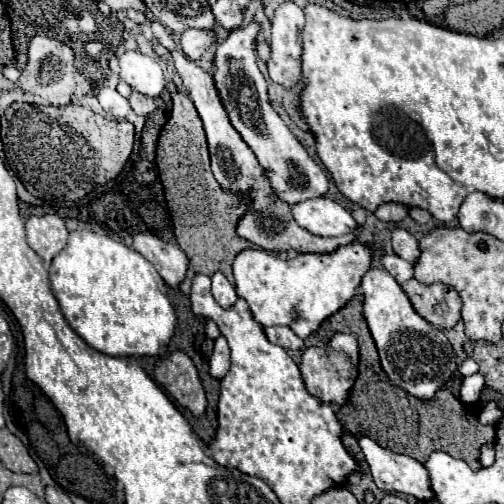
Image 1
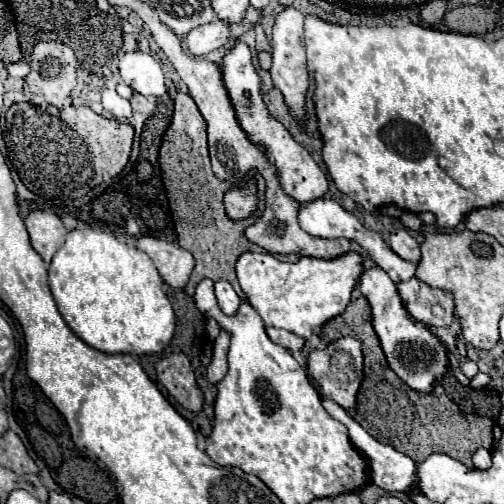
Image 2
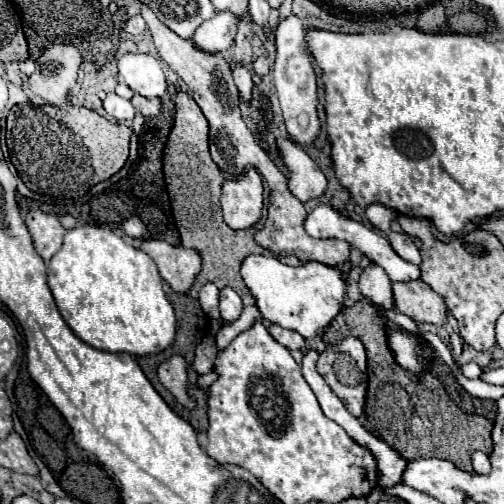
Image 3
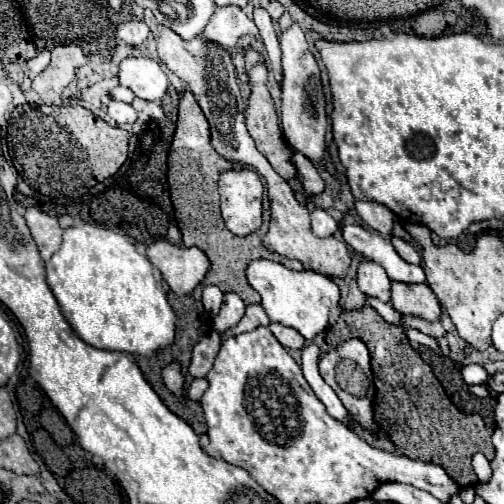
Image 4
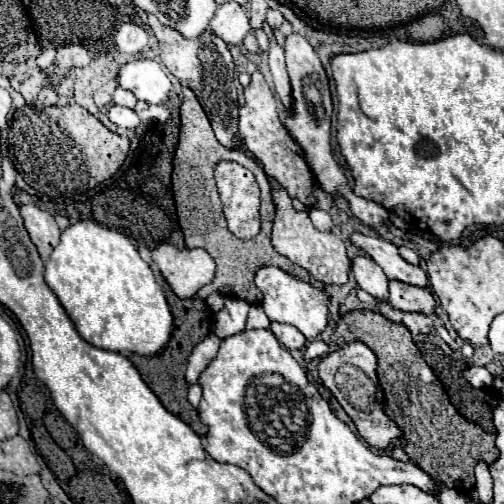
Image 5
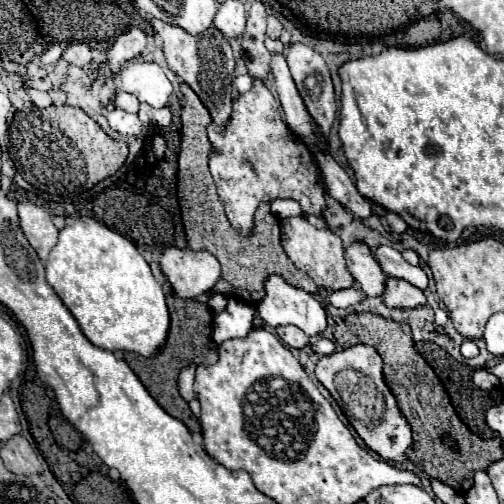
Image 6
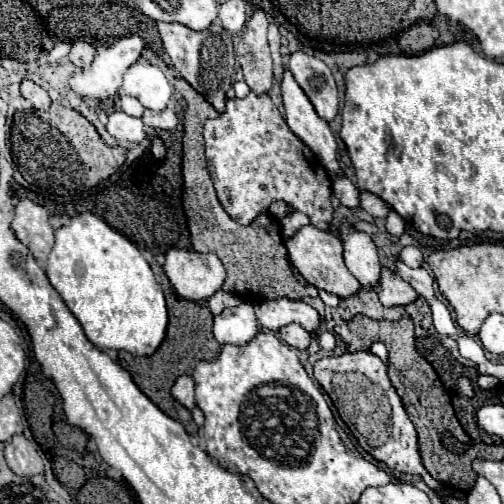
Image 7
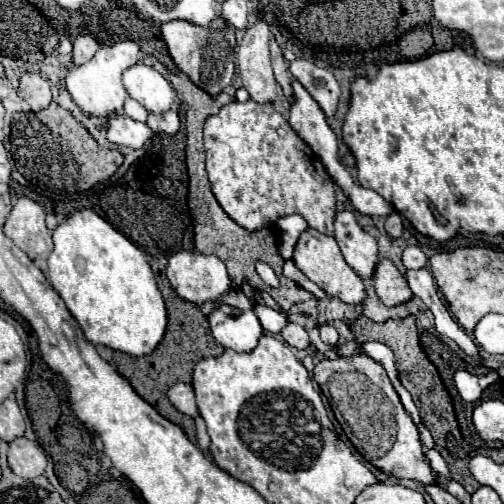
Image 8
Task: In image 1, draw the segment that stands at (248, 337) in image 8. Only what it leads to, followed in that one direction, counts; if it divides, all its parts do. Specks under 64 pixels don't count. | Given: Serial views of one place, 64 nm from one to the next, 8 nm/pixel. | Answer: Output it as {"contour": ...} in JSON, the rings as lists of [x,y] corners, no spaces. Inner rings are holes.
{"contour":[[[216,272],[212,276],[212,294],[216,298],[216,302],[222,306],[222,308],[230,308],[236,300],[238,300],[238,294],[236,290],[232,288],[232,284],[226,280],[224,274]]]}

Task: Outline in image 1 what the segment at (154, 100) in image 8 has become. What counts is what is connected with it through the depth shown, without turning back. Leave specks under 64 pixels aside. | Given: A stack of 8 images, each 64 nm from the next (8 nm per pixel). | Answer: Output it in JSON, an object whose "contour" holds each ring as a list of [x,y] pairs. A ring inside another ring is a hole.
{"contour":[[[124,52],[120,56],[120,78],[144,96],[160,96],[164,90],[160,64],[142,52]]]}

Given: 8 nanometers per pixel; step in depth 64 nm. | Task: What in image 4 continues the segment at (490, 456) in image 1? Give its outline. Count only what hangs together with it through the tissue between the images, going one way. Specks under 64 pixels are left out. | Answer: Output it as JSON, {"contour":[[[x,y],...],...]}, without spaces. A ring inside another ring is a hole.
{"contour":[[[476,454],[474,460],[472,460],[472,466],[474,466],[474,472],[478,476],[480,482],[488,482],[492,478],[492,468],[490,468],[490,462],[482,456],[482,454]]]}

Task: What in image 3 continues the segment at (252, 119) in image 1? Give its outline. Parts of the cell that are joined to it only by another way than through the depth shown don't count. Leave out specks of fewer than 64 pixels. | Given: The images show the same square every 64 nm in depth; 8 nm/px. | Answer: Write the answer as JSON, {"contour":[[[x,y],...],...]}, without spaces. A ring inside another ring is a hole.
{"contour":[[[234,66],[232,72],[234,72],[234,82],[240,90],[240,96],[244,100],[250,100],[252,98],[252,76],[250,76],[250,72],[242,66]],[[282,138],[276,144],[282,164],[286,166],[290,178],[288,188],[300,200],[308,202],[312,198],[320,198],[322,190],[326,190],[326,178],[322,170],[312,162],[312,158],[304,152],[304,148],[296,146],[292,140]]]}

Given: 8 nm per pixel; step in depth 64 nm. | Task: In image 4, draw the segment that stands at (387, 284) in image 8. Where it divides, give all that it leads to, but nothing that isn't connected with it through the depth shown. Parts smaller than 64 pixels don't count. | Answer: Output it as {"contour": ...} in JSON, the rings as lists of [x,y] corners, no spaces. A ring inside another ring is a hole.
{"contour":[[[392,282],[392,306],[400,314],[412,314],[430,322],[440,318],[440,302],[428,284]]]}

